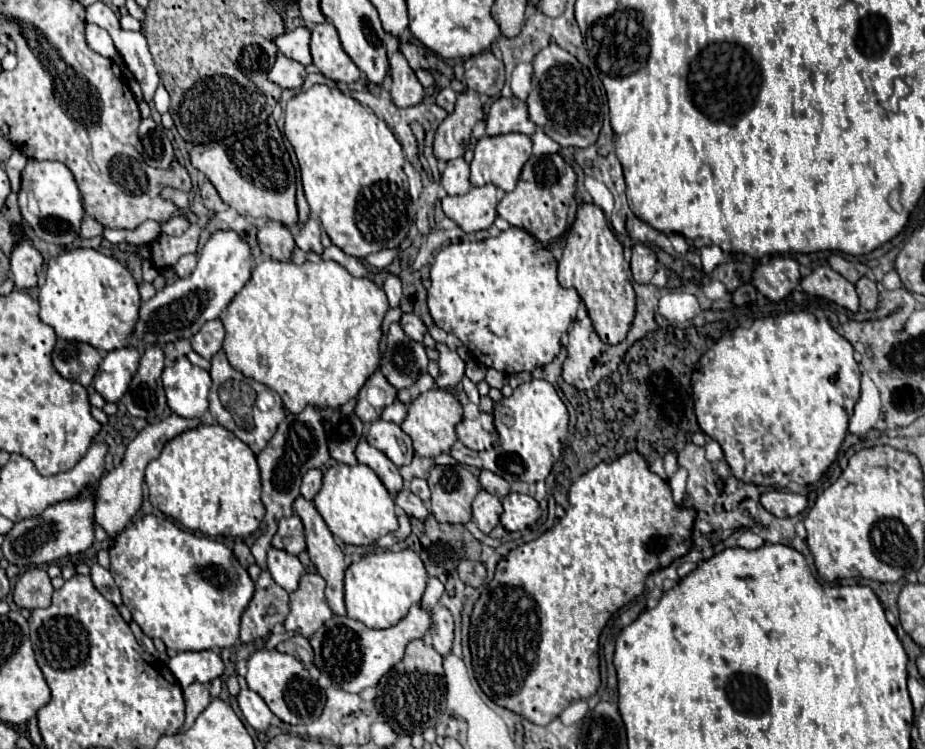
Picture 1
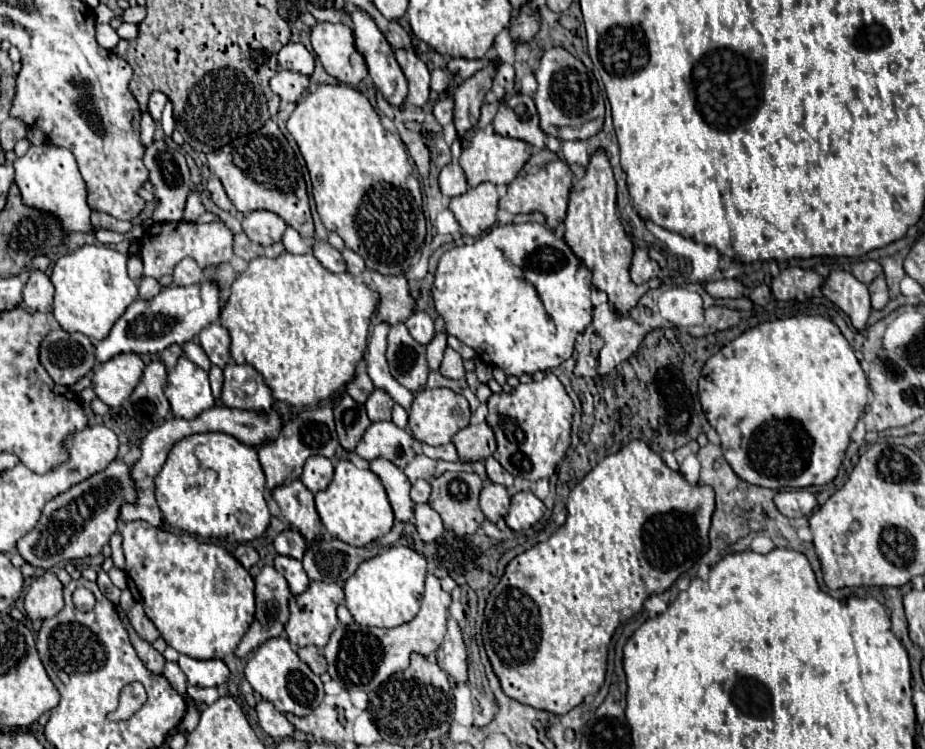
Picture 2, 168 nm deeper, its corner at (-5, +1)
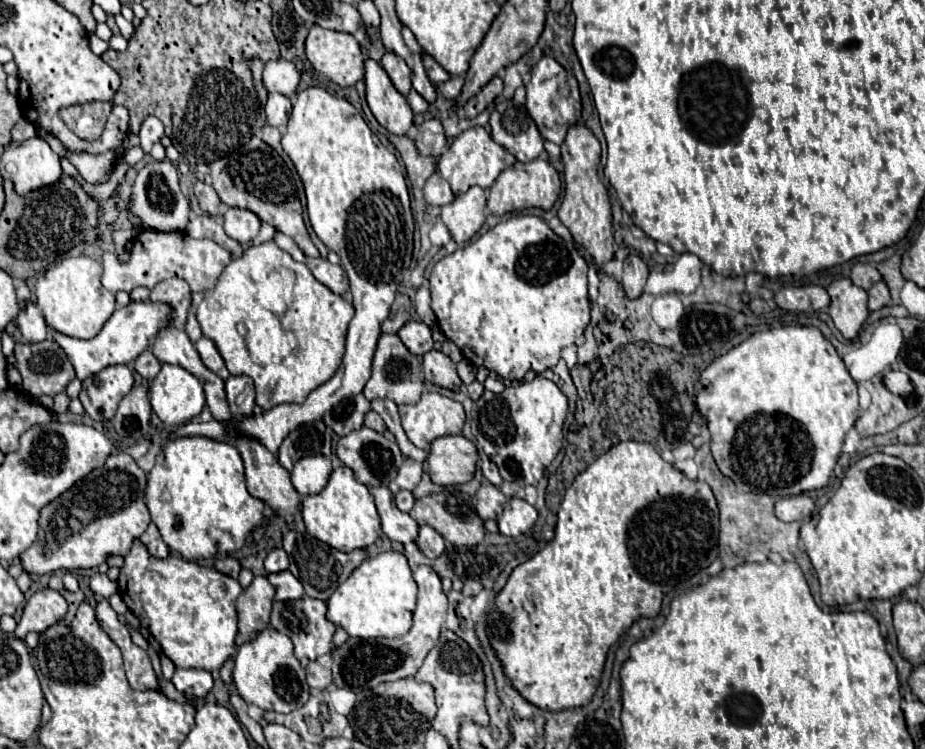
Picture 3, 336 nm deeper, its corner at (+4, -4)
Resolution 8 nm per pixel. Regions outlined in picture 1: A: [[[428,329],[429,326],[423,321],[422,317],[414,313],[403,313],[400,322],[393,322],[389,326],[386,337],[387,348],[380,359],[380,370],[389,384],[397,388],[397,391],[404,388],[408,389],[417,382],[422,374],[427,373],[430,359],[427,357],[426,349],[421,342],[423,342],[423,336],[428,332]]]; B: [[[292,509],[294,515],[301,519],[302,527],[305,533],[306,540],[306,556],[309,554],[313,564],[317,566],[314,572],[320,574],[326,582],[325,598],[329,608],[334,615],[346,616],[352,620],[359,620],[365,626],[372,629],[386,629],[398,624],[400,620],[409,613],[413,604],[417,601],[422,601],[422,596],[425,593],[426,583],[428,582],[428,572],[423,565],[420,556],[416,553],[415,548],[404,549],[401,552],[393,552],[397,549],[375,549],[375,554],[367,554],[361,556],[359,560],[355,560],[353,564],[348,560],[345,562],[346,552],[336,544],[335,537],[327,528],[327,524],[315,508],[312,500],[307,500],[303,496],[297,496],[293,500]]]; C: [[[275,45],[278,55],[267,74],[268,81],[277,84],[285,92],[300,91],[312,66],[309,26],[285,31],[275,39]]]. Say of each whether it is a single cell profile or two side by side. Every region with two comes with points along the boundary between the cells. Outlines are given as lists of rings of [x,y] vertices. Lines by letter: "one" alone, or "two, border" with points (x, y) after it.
A: two, border (400, 322), (402, 329), (412, 339), (420, 343)
B: two, border (348, 564), (343, 574), (343, 601), (346, 614)
C: two, border (278, 55), (285, 55), (308, 68)

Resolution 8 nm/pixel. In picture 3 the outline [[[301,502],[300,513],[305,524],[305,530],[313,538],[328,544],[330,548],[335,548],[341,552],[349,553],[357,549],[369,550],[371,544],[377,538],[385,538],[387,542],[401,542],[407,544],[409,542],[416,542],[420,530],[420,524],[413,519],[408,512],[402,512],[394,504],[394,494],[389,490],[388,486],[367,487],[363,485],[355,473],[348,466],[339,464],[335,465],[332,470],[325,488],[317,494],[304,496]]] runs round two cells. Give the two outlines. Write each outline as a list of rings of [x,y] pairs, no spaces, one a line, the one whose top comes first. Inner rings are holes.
[[[335,465],[325,488],[317,494],[304,496],[300,513],[305,530],[313,538],[341,552],[369,550],[377,538],[383,538],[381,521],[369,487],[363,485],[348,466]]]
[[[388,486],[370,487],[375,507],[379,513],[383,538],[387,542],[401,542],[407,544],[416,542],[420,530],[420,524],[413,519],[408,512],[402,512],[394,504],[394,494]]]

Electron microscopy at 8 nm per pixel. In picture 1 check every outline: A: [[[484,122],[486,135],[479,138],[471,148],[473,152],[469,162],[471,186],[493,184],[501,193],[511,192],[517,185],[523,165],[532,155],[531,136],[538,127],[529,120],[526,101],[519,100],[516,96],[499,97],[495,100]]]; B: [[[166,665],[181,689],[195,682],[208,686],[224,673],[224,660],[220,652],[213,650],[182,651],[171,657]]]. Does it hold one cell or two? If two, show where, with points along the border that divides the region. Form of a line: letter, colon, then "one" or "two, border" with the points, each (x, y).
A: two, border (486, 135), (520, 132), (530, 137)
B: one

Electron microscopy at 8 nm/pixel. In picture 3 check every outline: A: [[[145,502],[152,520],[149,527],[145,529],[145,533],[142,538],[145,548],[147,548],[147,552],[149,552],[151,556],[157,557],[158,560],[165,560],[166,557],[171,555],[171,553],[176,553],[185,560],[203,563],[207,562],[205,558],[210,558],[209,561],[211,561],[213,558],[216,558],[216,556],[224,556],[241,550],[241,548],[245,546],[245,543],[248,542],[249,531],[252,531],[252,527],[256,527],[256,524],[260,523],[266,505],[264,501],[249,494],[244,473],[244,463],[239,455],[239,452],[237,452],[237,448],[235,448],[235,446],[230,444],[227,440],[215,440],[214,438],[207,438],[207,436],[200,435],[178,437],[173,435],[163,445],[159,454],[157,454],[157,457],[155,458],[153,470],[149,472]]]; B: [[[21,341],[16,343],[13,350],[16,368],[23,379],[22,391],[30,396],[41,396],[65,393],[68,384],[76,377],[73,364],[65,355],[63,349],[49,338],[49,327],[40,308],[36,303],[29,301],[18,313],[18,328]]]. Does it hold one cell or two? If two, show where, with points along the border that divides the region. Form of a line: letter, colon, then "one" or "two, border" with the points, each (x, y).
A: two, border (152, 520), (162, 541), (171, 552)
B: two, border (48, 339), (36, 343), (20, 341)

